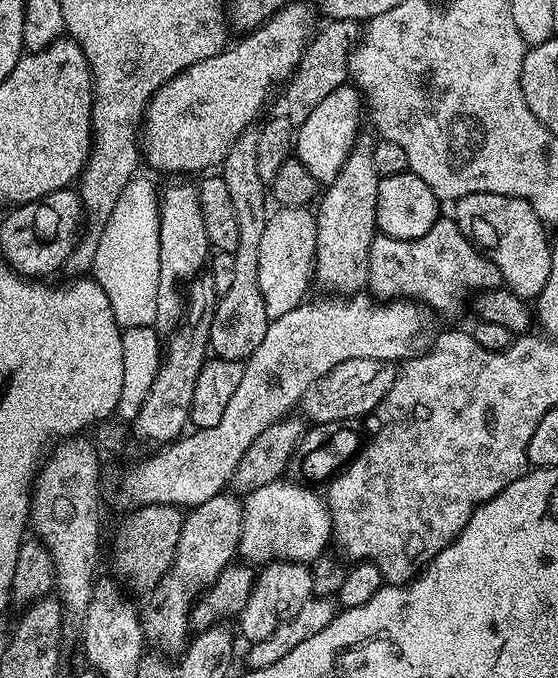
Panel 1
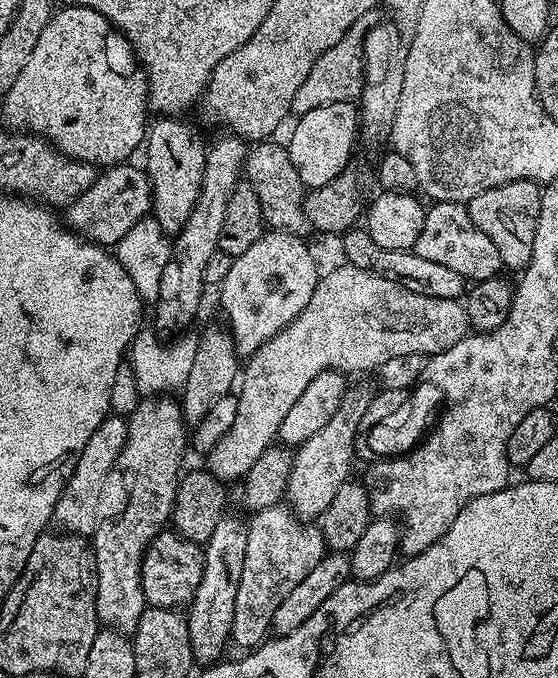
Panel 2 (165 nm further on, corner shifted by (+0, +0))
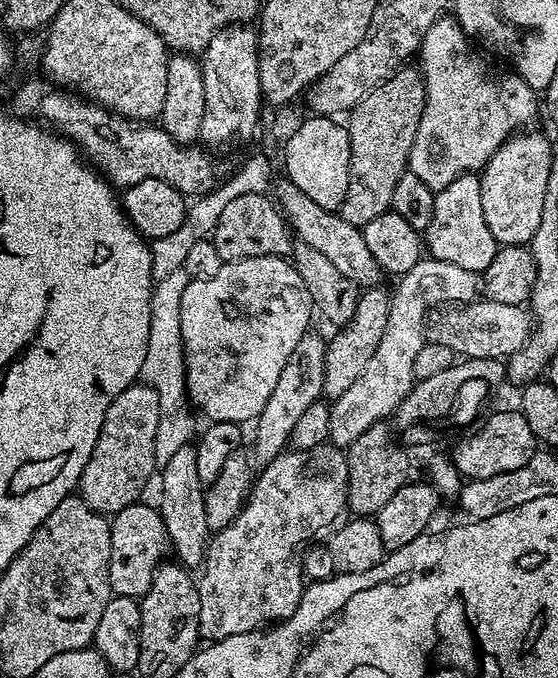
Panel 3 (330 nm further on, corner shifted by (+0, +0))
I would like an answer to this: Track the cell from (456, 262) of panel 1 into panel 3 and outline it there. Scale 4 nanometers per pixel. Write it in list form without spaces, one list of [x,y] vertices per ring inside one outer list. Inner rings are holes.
[[[479,175],[459,176],[450,186],[436,193],[434,218],[430,218],[430,226],[427,232],[423,233],[422,240],[431,259],[462,266],[462,270],[482,274],[486,266],[494,262],[498,245],[494,234],[490,234],[490,226],[486,226],[486,217],[482,214]]]

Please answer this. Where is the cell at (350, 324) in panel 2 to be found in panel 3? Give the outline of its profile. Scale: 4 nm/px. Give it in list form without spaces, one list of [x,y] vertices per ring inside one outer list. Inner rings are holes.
[[[477,298],[471,302],[461,303],[453,312],[448,312],[440,320],[440,325],[436,328],[435,343],[446,346],[457,357],[470,360],[498,360],[503,361],[509,356],[513,356],[524,344],[527,344],[529,336],[532,334],[534,321],[527,307],[515,304],[506,306],[506,302],[494,302]]]

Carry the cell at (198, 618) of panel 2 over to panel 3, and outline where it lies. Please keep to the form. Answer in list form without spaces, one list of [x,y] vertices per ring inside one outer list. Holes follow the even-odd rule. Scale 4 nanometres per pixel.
[[[306,334],[302,342],[294,346],[294,354],[290,354],[290,359],[282,369],[270,399],[266,401],[266,406],[262,406],[260,415],[254,421],[256,429],[252,432],[252,452],[250,451],[253,469],[262,470],[289,447],[294,426],[298,426],[302,414],[306,414],[308,407],[317,403],[324,393],[326,340],[325,337],[312,335]]]

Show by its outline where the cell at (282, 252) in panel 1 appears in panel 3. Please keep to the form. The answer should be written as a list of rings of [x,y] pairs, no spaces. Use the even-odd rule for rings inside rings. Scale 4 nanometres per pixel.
[[[283,256],[242,258],[224,263],[214,278],[190,280],[182,295],[181,328],[185,352],[185,386],[191,407],[208,415],[209,421],[234,422],[241,426],[255,421],[270,399],[294,346],[302,342],[314,317],[310,290],[291,259]]]

